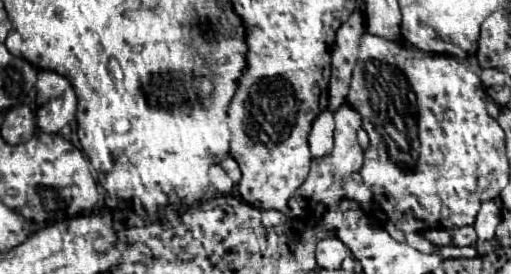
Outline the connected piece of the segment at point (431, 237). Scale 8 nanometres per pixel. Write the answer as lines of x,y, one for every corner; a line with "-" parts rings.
432,229
432,231
426,231
424,235
434,247
442,247
442,245
450,245
450,233
446,229

